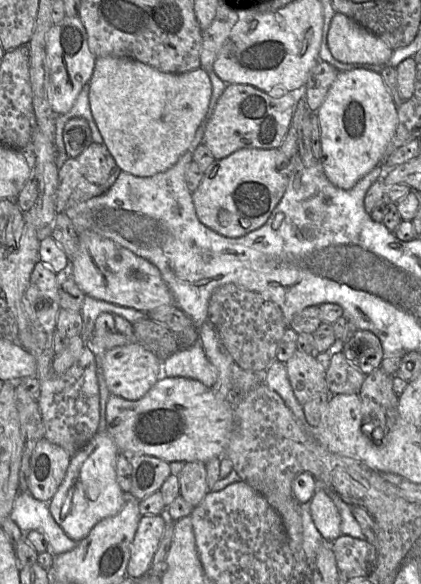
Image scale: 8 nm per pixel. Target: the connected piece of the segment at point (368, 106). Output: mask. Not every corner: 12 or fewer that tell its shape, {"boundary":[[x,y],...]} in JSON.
{"boundary":[[340,71],[317,111],[324,173],[350,190],[398,124],[380,73]]}

